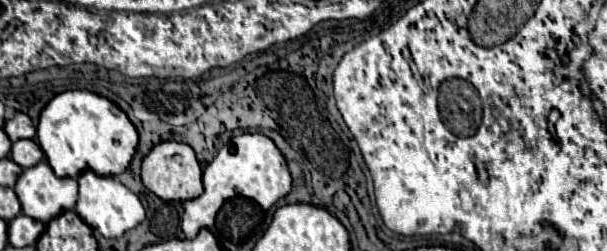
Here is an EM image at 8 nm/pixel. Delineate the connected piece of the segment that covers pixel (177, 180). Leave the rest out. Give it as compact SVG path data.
M161 142L157 144L141 164L141 178L145 188L149 188L161 200L177 200L187 202L197 198L203 192L201 184L201 164L195 158L195 152L189 144L181 142Z

